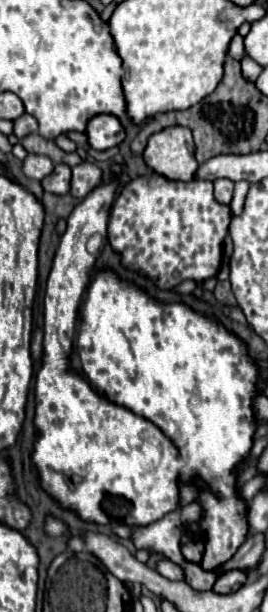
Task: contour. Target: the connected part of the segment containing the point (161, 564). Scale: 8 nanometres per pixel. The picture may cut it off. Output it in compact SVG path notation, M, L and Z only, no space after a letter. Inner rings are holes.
M165 557L155 563L155 571L161 573L163 577L167 577L169 581L181 581L181 579L183 579L183 569L181 569L179 565L171 563L171 561L165 559Z

